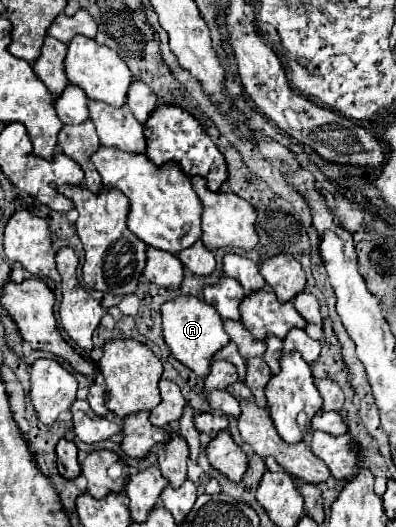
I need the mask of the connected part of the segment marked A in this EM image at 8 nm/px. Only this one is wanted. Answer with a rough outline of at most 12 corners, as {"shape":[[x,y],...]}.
{"shape":[[193,295],[161,307],[171,355],[197,377],[231,339]]}

